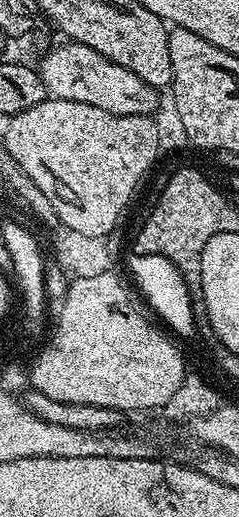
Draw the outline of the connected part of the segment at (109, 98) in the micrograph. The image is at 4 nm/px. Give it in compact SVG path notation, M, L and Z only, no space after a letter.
M62 41L43 57L36 69L42 74L47 96L96 105L96 109L104 109L104 113L117 115L150 115L153 112L155 88L136 77L136 73L124 69L124 65L108 61L108 57L96 53L96 49L88 49L83 43Z

